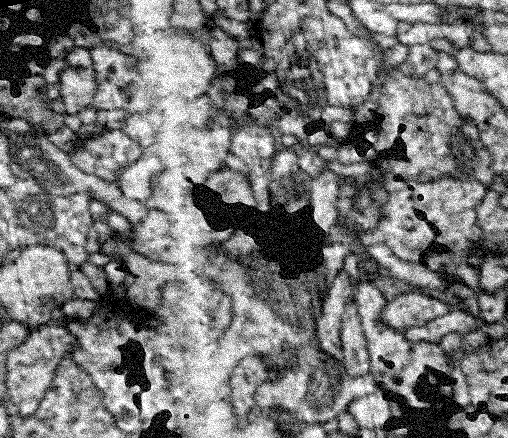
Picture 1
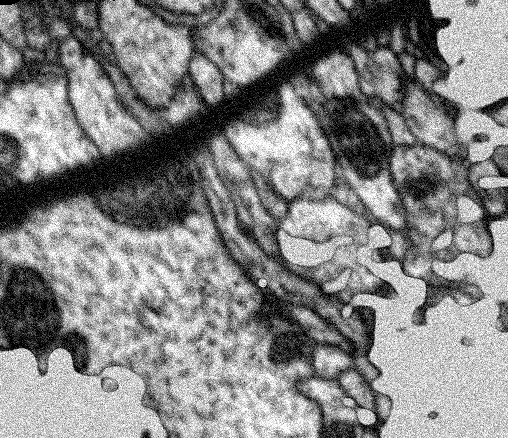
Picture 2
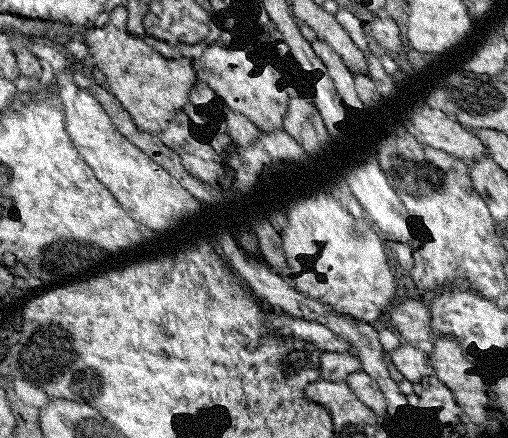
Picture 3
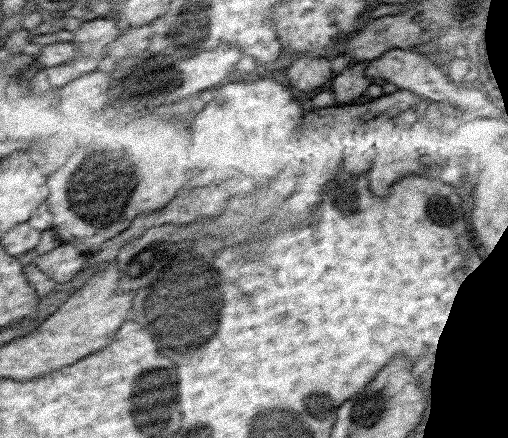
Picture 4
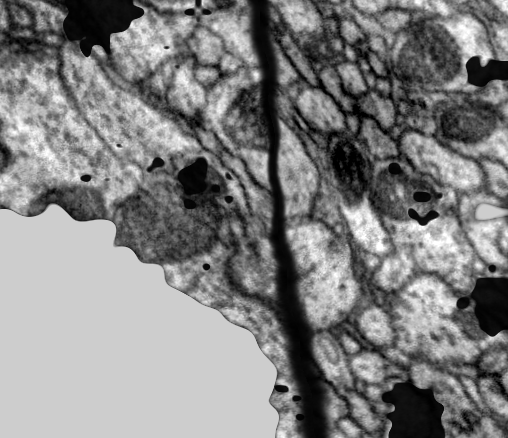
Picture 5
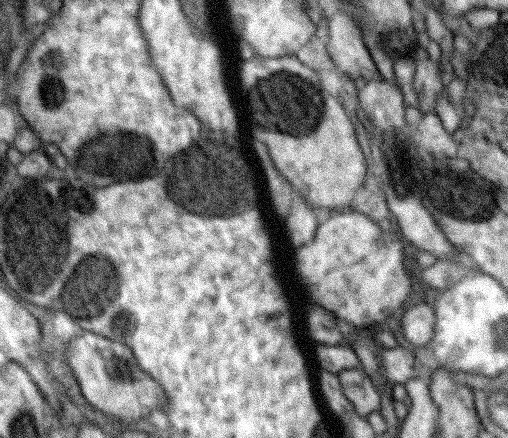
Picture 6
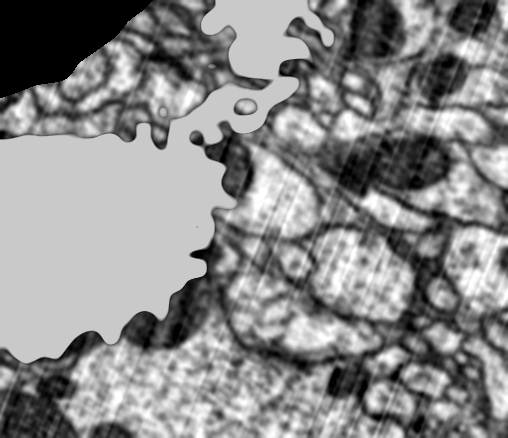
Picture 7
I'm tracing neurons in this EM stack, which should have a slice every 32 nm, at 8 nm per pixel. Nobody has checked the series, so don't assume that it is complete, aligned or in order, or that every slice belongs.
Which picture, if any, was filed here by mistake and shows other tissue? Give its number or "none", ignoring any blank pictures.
1

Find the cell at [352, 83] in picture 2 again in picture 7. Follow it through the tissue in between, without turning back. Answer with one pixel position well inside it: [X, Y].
[295, 126]

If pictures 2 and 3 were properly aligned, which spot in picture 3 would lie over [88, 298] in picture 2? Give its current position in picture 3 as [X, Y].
[106, 337]

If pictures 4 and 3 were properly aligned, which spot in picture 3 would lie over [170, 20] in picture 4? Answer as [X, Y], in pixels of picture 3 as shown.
[414, 149]

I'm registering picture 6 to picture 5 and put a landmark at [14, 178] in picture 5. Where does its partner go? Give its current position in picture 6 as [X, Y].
[70, 117]

